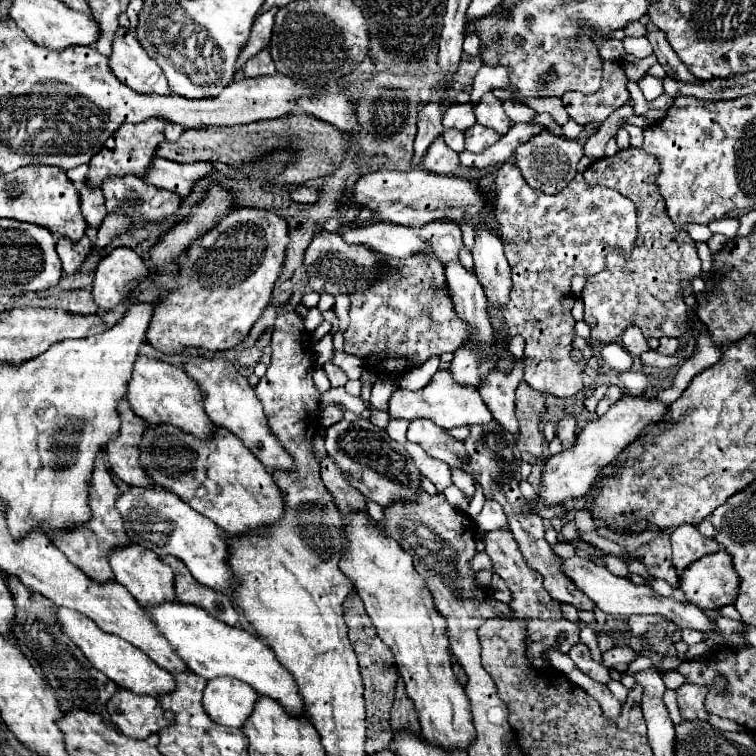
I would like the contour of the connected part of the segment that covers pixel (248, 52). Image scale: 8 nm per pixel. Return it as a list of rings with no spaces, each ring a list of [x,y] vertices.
[[[270,9],[262,15],[256,17],[254,25],[252,25],[252,31],[250,31],[250,37],[248,37],[248,43],[244,45],[244,51],[240,53],[240,59],[238,59],[238,75],[240,75],[240,69],[242,65],[248,61],[248,57],[254,57],[256,53],[260,53],[262,49],[268,47],[268,41],[270,41],[270,33],[272,33],[272,25],[274,25],[274,13],[278,9]]]

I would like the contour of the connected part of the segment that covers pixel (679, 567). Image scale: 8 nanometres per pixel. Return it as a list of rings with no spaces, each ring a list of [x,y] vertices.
[[[688,523],[676,527],[670,535],[670,541],[672,541],[672,553],[674,553],[672,559],[678,573],[682,573],[696,559],[720,551],[720,545],[714,539],[700,535],[698,529]]]

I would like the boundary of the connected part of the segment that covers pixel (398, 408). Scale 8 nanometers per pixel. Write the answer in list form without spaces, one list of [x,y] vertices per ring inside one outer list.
[[[438,371],[432,377],[432,381],[420,391],[408,391],[402,387],[396,389],[388,401],[388,415],[396,417],[396,419],[406,419],[406,421],[424,417],[424,419],[430,419],[444,429],[452,429],[458,425],[474,425],[474,423],[486,425],[492,421],[492,415],[488,413],[488,407],[480,399],[478,389],[458,385],[452,379],[450,371]]]

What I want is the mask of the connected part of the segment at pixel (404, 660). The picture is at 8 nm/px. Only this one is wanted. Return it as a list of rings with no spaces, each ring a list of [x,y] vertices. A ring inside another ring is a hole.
[[[354,515],[346,523],[346,539],[348,547],[340,561],[340,569],[344,575],[348,575],[354,581],[354,589],[360,593],[364,607],[380,635],[380,639],[392,649],[396,667],[406,683],[406,693],[416,703],[422,735],[440,747],[462,747],[466,749],[474,737],[472,727],[472,715],[470,715],[470,701],[462,689],[462,685],[456,681],[452,673],[452,661],[448,651],[448,637],[446,637],[446,623],[442,615],[434,609],[432,597],[424,585],[424,579],[414,571],[412,557],[394,541],[384,537],[378,531],[376,521],[368,521],[364,515]]]

